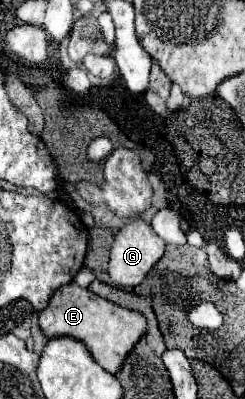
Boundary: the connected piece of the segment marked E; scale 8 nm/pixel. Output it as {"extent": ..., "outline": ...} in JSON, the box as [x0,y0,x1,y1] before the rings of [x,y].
{"extent":[38,281,146,375],"outline":[[[74,281],[54,293],[48,307],[40,311],[38,319],[40,329],[48,339],[74,337],[82,341],[94,361],[102,369],[108,369],[108,373],[112,375],[122,367],[122,361],[126,359],[128,351],[138,343],[138,337],[142,337],[146,331],[146,319],[140,313],[114,305],[94,295],[90,289],[78,287]]]}

